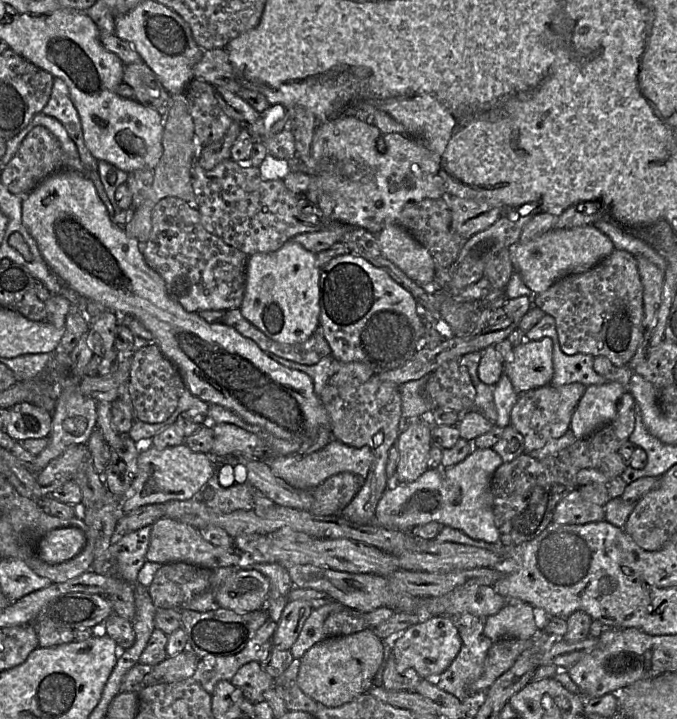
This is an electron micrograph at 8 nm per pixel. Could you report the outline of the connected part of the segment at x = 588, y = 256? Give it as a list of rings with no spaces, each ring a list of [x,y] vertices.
[[[592,224],[571,229],[555,229],[527,242],[512,247],[513,271],[518,272],[524,284],[536,295],[546,291],[558,279],[588,271],[615,249],[612,240]]]

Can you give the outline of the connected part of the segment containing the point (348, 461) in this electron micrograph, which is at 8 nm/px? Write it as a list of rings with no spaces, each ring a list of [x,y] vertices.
[[[332,439],[321,450],[307,454],[293,454],[286,457],[276,457],[269,461],[269,466],[275,476],[285,481],[291,487],[308,490],[321,485],[328,478],[343,472],[350,472],[365,480],[374,461],[372,449],[369,446],[355,448],[342,441]]]

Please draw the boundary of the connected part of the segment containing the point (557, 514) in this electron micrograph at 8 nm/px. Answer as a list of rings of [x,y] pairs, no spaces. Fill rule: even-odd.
[[[575,489],[564,496],[556,505],[552,522],[557,524],[587,524],[605,519],[604,506],[584,499]]]

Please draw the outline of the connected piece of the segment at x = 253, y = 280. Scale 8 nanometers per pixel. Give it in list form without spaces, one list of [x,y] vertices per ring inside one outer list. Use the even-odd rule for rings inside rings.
[[[292,239],[275,252],[249,256],[241,314],[278,343],[305,342],[320,325],[320,273],[316,254]]]

